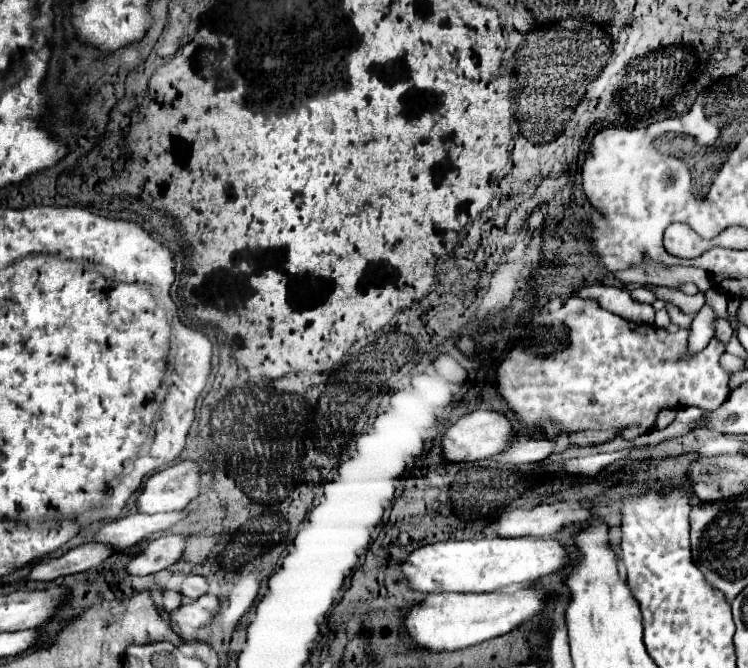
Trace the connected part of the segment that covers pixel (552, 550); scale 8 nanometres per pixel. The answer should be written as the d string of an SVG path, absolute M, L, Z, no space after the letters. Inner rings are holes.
M472 538L448 540L416 548L400 564L410 590L432 592L460 592L460 594L486 594L510 584L532 584L534 580L562 570L568 564L566 550L560 542L548 538L536 540L502 540L502 538Z

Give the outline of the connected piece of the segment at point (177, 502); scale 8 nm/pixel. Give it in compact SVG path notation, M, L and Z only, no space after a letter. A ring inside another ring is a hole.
M192 460L176 462L174 466L156 472L136 498L136 508L142 514L184 510L198 496L198 464Z

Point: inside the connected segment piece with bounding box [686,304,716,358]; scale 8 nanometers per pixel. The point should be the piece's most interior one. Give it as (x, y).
(701, 331)

